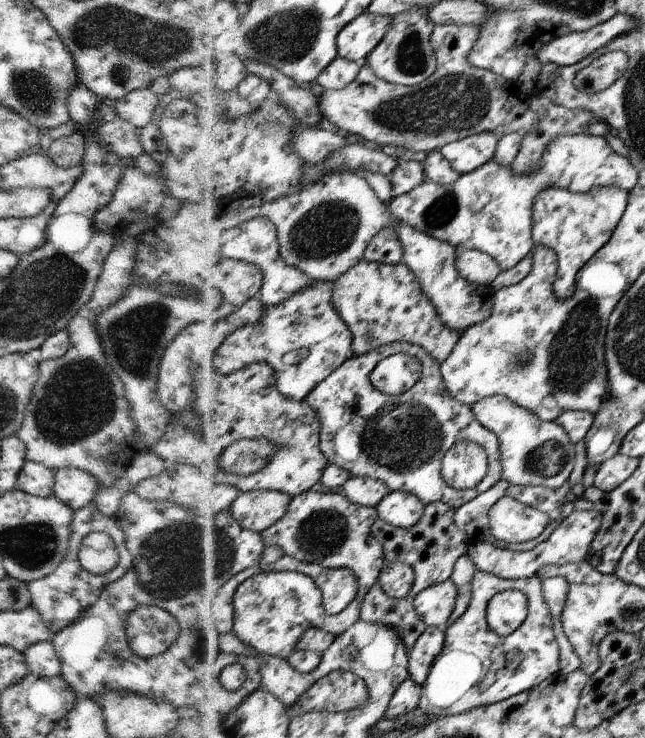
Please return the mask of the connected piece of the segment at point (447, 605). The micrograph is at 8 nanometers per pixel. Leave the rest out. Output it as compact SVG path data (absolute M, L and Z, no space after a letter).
M452 578L422 591L415 597L418 614L430 627L444 626L452 618L458 592Z

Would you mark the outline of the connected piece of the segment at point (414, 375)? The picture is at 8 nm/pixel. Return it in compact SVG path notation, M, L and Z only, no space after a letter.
M400 353L395 354L388 364L378 366L371 378L378 390L389 395L401 395L422 380L423 370L423 360Z

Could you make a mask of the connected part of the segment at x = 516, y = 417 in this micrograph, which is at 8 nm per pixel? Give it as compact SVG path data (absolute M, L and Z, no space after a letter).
M503 395L486 397L475 402L473 409L479 422L499 437L502 446L502 478L506 482L552 489L567 482L576 462L575 443L558 422L544 421Z

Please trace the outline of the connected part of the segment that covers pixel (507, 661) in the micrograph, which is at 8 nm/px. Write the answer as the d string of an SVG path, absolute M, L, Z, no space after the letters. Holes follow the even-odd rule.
M478 571L472 581L472 600L466 612L447 630L447 648L427 681L422 711L432 718L466 713L532 690L559 671L559 657L554 619L544 601L540 578L502 579L499 575ZM505 589L521 590L527 596L526 618L510 636L493 631L487 618L490 602Z

